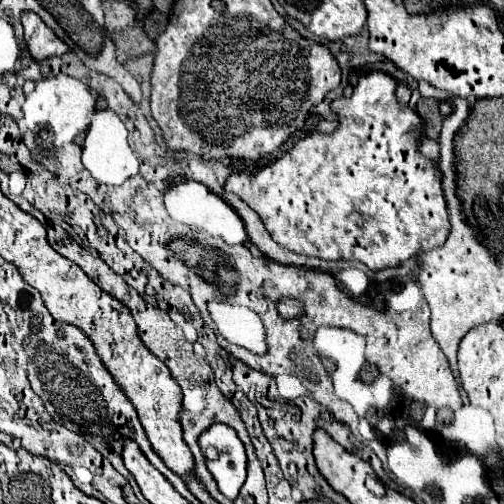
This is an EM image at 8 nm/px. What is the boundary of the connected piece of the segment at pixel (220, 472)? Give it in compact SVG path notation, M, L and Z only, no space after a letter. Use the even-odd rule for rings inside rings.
M217 423L201 433L199 445L221 493L233 501L247 475L247 457L237 433L231 427Z

